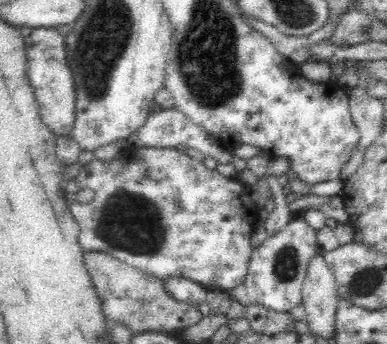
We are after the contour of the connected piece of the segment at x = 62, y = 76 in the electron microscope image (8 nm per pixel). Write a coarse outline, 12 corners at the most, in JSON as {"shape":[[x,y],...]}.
{"shape":[[35,28],[27,75],[42,123],[70,135],[76,119],[65,37]]}

